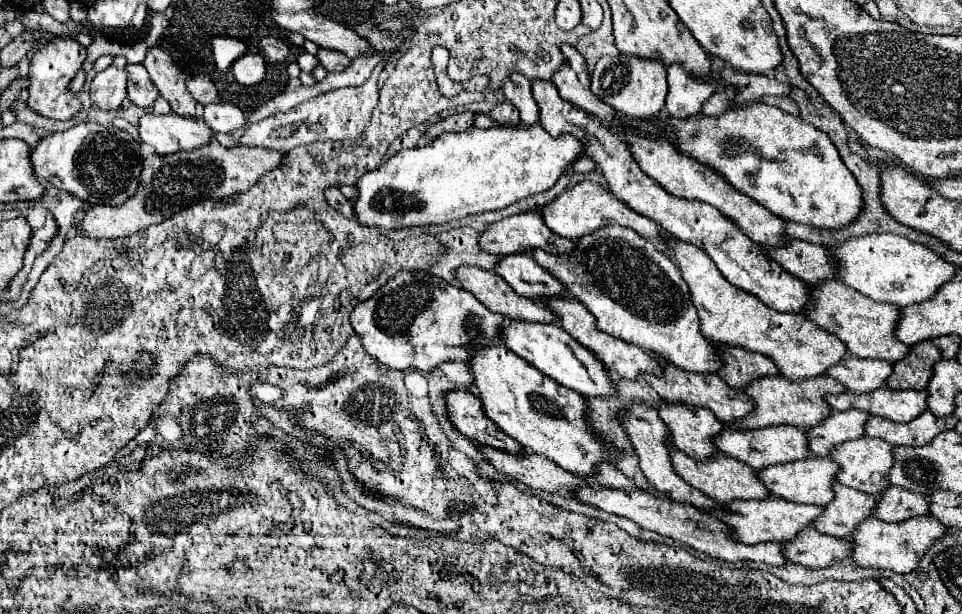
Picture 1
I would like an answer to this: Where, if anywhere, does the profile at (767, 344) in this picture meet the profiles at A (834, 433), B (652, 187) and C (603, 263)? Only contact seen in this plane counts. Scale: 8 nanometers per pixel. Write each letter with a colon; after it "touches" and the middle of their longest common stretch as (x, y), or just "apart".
A: apart
B: touches (727, 279)
C: touches (689, 293)

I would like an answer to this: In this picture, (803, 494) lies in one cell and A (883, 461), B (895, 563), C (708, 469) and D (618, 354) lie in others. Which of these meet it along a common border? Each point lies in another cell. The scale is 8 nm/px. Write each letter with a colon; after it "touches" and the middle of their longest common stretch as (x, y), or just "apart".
A: touches (837, 466)
B: apart
C: touches (763, 484)
D: apart

